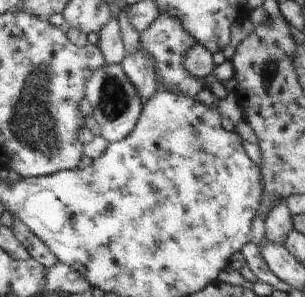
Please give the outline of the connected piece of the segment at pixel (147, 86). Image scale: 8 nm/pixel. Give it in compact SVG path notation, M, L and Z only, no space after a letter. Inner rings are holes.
M138 44L138 50L128 54L128 58L122 62L124 70L140 90L144 104L154 98L160 92L160 82L158 82L158 68L152 52L144 48L144 44Z

